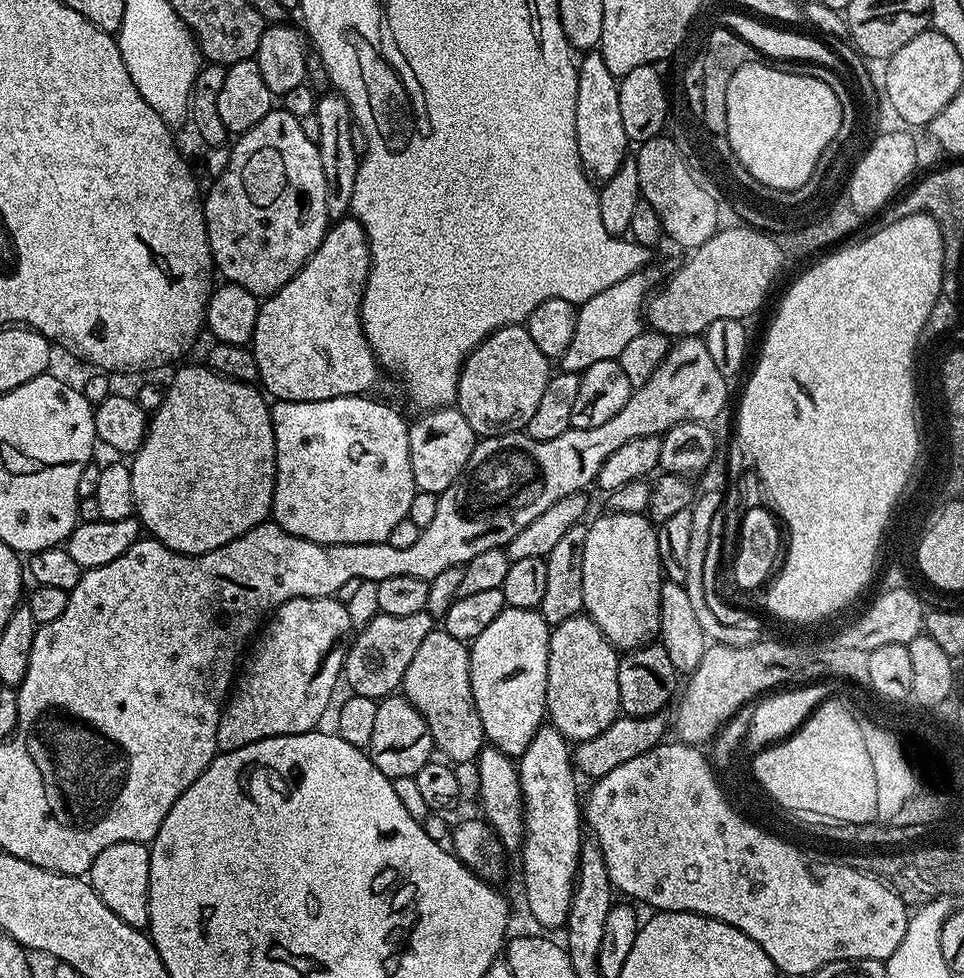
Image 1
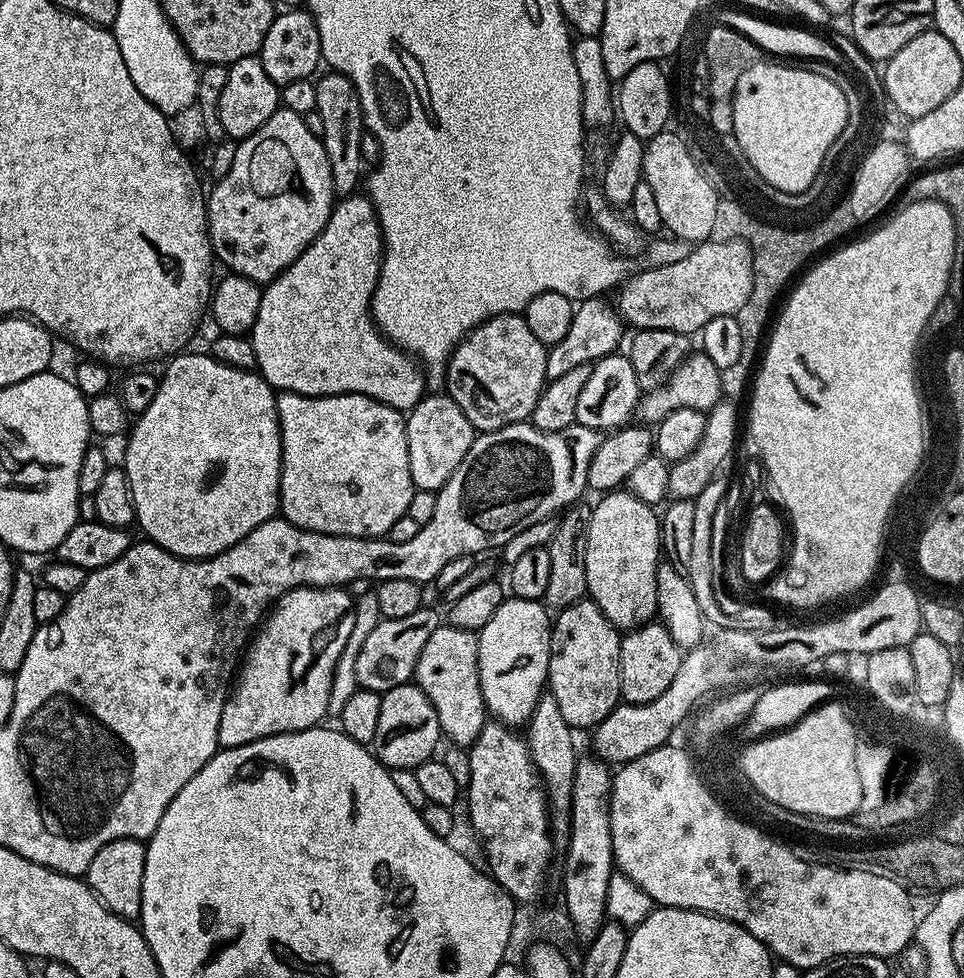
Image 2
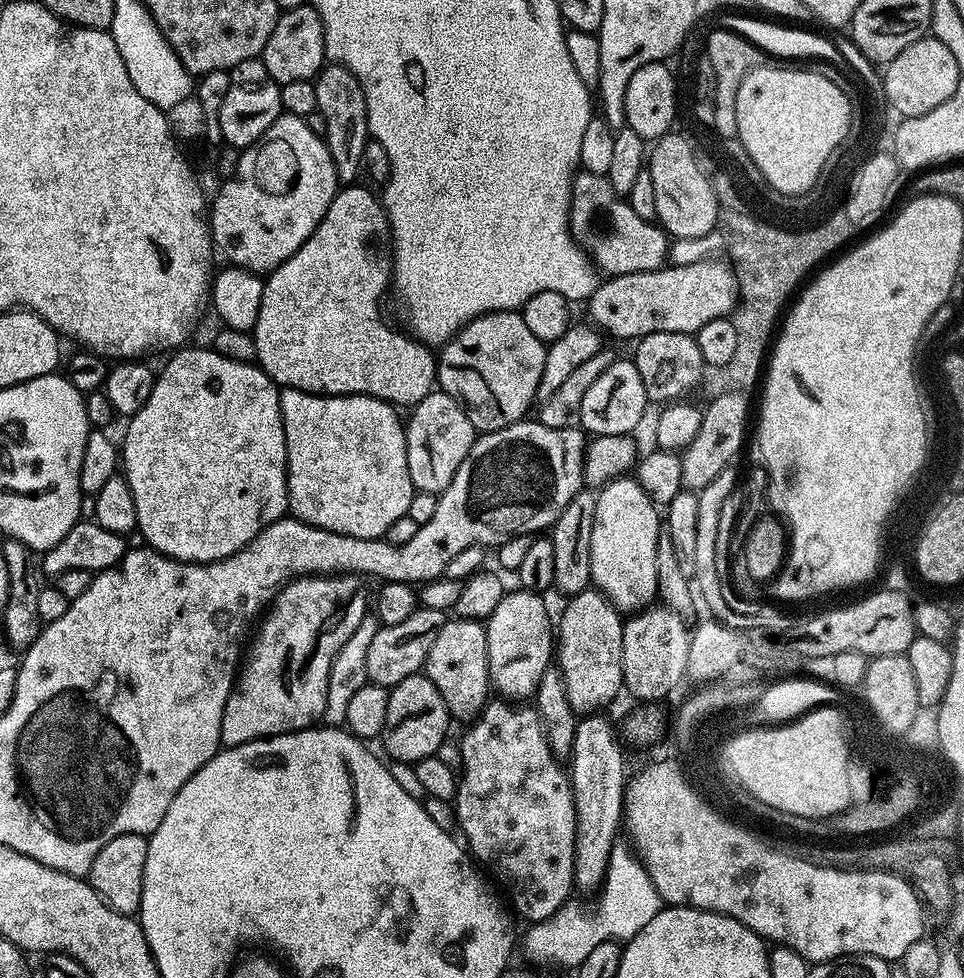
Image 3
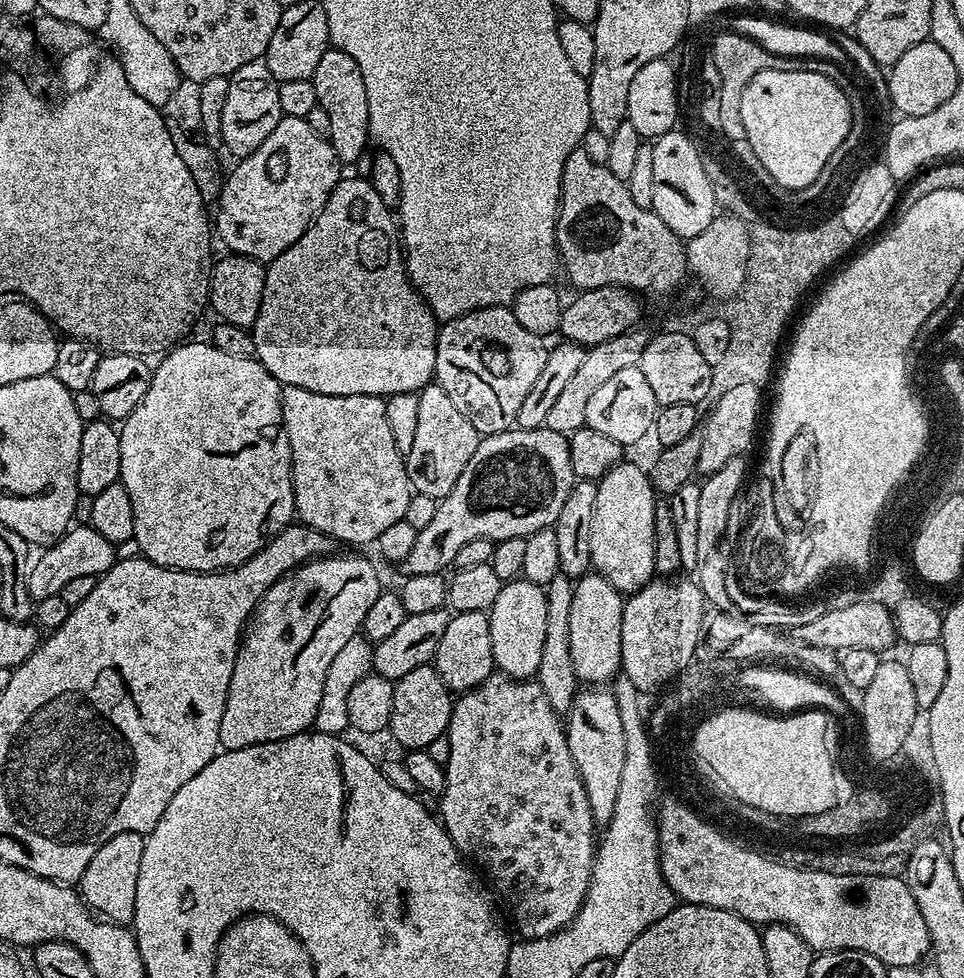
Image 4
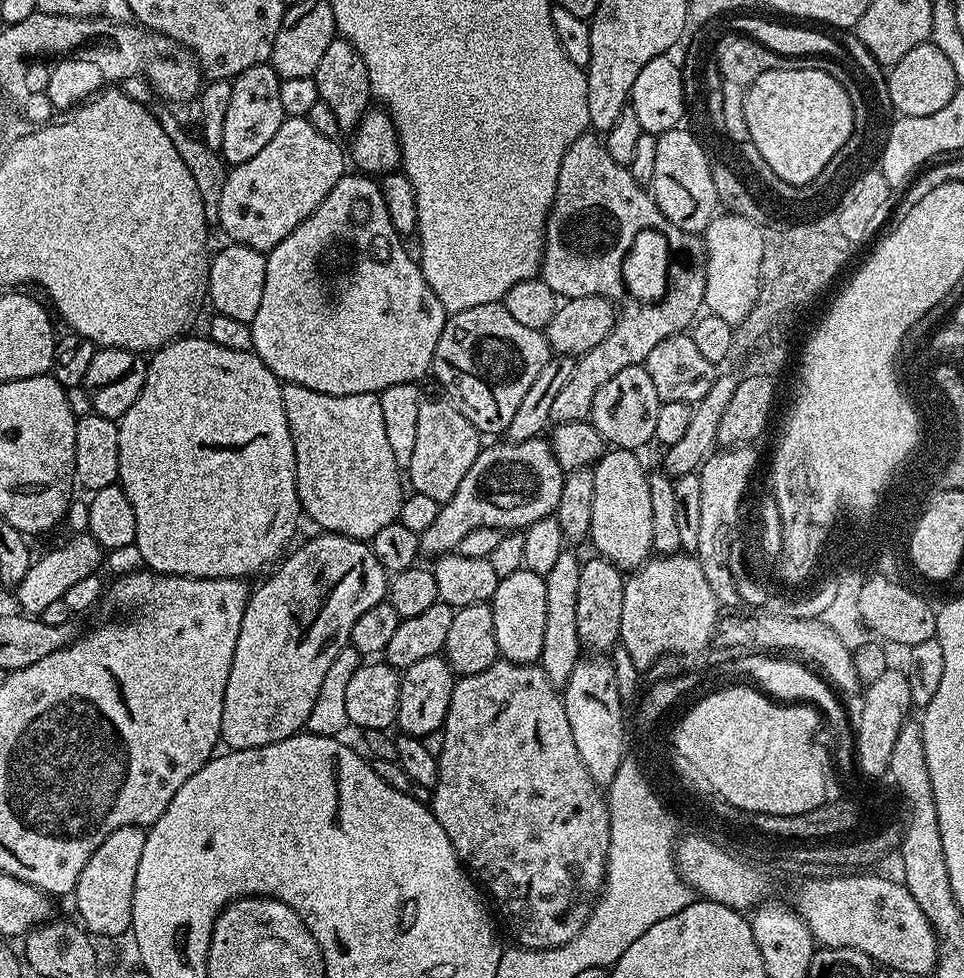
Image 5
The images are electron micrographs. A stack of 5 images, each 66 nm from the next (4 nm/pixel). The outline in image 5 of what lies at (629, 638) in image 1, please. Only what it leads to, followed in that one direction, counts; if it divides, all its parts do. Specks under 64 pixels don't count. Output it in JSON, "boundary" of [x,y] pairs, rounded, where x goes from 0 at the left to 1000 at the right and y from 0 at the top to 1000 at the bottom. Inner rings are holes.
{"boundary":[[[636,457],[613,480],[616,485],[616,517],[612,520],[612,556],[626,572],[644,583],[659,583],[677,567],[674,535],[673,484],[668,483],[659,461]]]}

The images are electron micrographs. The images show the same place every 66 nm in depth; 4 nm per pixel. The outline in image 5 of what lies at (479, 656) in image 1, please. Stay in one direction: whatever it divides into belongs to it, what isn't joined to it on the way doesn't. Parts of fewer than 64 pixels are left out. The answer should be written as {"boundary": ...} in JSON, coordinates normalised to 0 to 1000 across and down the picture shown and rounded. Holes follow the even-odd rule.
{"boundary":[[[547,583],[520,589],[508,617],[516,668],[530,679],[556,679],[562,669],[562,648],[566,644],[564,590]]]}

